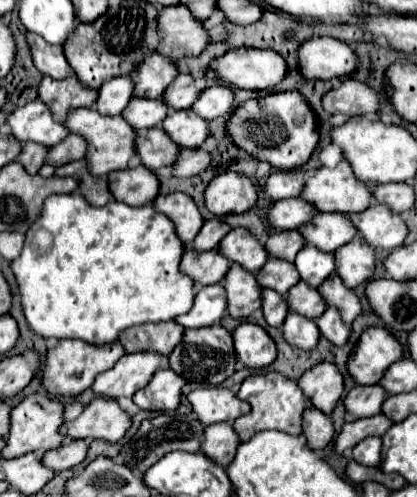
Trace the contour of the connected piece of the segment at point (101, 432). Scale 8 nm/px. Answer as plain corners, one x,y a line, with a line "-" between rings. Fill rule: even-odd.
95,397
77,419
63,423
59,433
69,439
103,439
115,443
125,435
129,427
131,417
119,407
117,401

